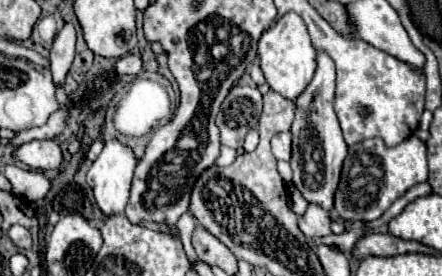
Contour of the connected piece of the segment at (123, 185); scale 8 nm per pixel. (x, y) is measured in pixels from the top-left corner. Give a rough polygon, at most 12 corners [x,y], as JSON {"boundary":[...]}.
{"boundary":[[104,143],[88,169],[104,217],[124,213],[136,163],[132,149]]}

